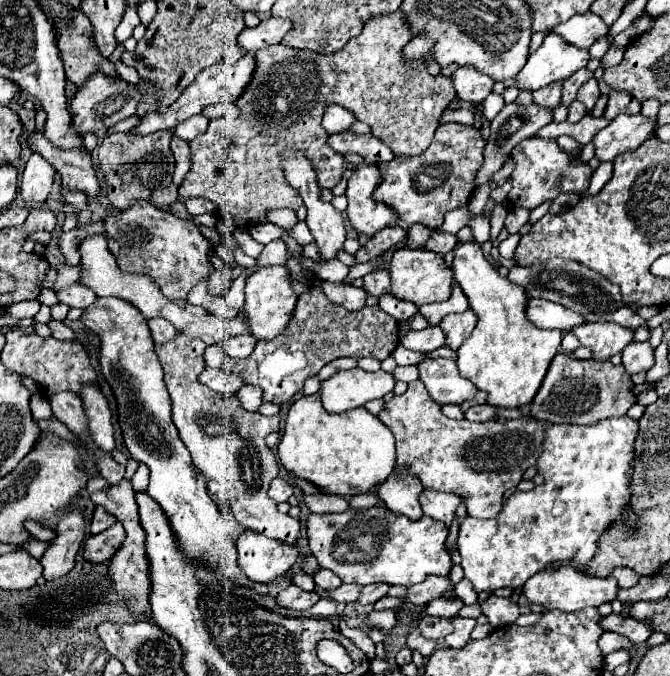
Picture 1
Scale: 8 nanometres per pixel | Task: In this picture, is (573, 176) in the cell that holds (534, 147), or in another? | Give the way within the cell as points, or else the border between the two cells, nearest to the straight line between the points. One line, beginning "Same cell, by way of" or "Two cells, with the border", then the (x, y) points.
Same cell, by way of (538, 161)

